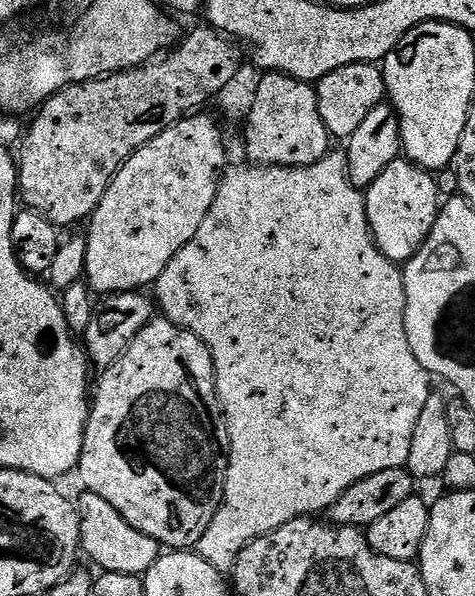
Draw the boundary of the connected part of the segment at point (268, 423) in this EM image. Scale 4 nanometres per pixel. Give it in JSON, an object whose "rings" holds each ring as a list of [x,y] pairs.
{"rings":[[[338,149],[331,150],[330,154],[325,155],[320,162],[313,163],[307,167],[245,166],[234,168],[231,166],[219,178],[216,201],[212,201],[212,209],[208,209],[208,217],[204,217],[204,225],[200,225],[200,229],[196,229],[196,237],[192,237],[192,241],[188,241],[188,245],[184,245],[184,249],[180,249],[176,253],[176,257],[172,257],[172,261],[168,261],[164,273],[160,273],[158,282],[153,284],[152,287],[161,314],[168,321],[175,323],[176,326],[183,327],[185,331],[190,331],[196,337],[200,337],[200,341],[204,341],[204,345],[210,350],[210,356],[212,357],[218,406],[222,409],[222,417],[226,424],[226,432],[228,433],[228,441],[230,442],[230,468],[226,474],[226,496],[222,498],[222,503],[218,507],[218,512],[212,521],[212,525],[208,525],[208,529],[204,529],[204,537],[200,537],[196,553],[201,559],[208,561],[208,565],[212,565],[212,569],[223,573],[233,572],[236,565],[236,557],[240,557],[240,553],[252,541],[264,537],[264,533],[272,533],[272,529],[280,529],[280,525],[288,525],[288,521],[292,521],[293,519],[317,516],[319,514],[317,511],[322,511],[322,513],[329,512],[331,505],[336,501],[336,497],[340,497],[340,493],[344,493],[344,489],[352,489],[352,485],[356,485],[356,481],[364,481],[364,477],[372,477],[372,473],[381,473],[384,469],[405,467],[408,461],[408,449],[412,447],[412,433],[416,433],[416,421],[420,421],[420,413],[424,413],[424,405],[432,393],[432,387],[430,387],[432,376],[426,372],[424,365],[420,365],[420,361],[416,361],[416,357],[412,353],[412,345],[408,345],[408,333],[404,329],[406,298],[404,297],[402,271],[399,264],[388,261],[388,257],[384,257],[384,253],[380,253],[380,249],[374,245],[374,237],[370,234],[370,226],[368,225],[368,217],[366,216],[366,196],[359,188],[352,185],[346,172],[345,154]]]}

